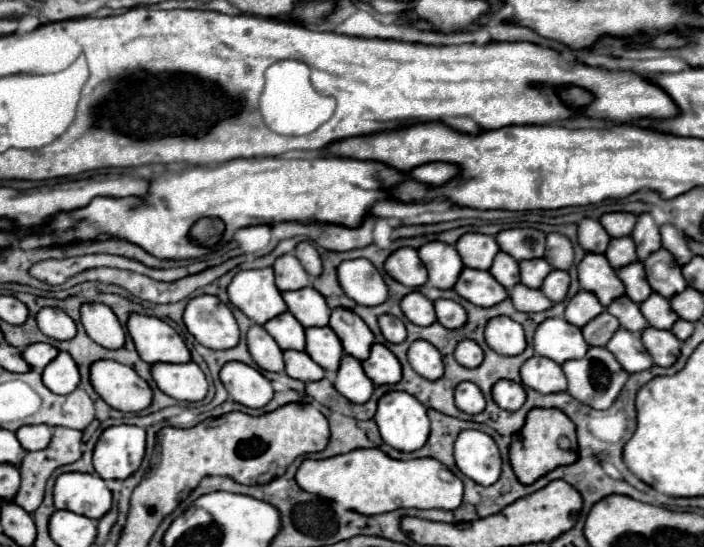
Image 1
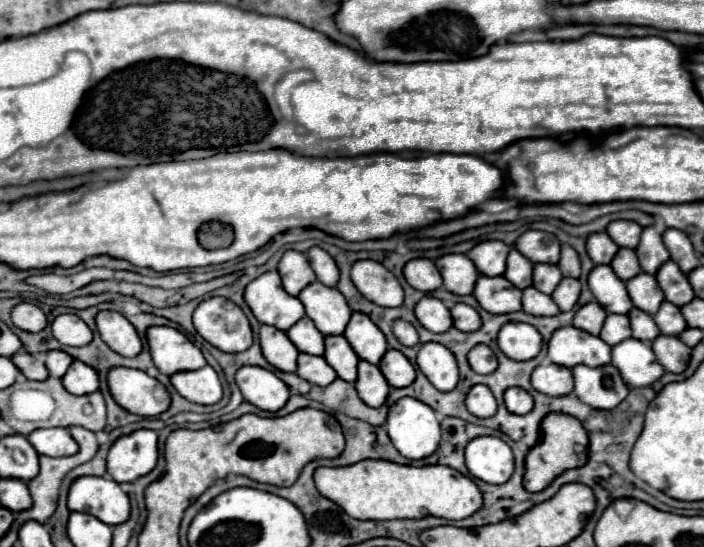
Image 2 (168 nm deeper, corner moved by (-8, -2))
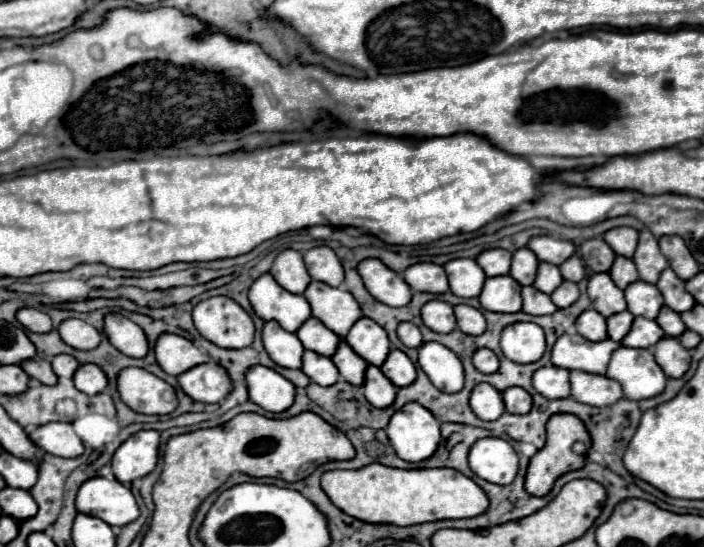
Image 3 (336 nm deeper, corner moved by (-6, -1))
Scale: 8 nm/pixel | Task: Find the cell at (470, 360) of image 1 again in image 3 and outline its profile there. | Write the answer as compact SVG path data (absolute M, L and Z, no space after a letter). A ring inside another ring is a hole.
M481 348L473 354L473 366L483 374L493 374L499 368L499 360L489 348Z

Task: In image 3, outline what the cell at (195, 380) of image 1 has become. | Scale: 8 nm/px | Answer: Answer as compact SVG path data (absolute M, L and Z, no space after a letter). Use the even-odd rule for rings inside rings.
M217 362L199 364L183 372L177 380L185 394L197 402L215 404L233 392L233 380L229 378L227 370Z

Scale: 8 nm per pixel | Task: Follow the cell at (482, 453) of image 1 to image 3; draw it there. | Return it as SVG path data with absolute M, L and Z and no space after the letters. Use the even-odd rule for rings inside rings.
M481 438L469 452L469 466L487 482L511 484L519 470L519 458L507 440Z

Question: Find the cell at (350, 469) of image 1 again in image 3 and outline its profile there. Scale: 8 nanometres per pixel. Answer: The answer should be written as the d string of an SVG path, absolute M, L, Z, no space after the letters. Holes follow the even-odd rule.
M375 462L361 470L325 472L321 488L345 514L371 524L413 526L445 518L475 518L489 508L487 494L471 478L453 468L399 470Z

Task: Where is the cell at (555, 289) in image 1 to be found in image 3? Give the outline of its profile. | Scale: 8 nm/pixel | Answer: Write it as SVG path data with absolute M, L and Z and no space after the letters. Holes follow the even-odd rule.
M563 282L553 294L551 294L551 298L553 298L553 304L557 306L557 308L569 308L573 302L577 302L577 298L579 298L579 288L577 288L577 284L575 282Z

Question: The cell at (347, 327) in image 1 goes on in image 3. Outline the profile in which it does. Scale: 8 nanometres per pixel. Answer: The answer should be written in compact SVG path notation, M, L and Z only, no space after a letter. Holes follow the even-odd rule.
M359 318L345 336L345 342L373 366L381 366L391 350L385 330L371 318Z

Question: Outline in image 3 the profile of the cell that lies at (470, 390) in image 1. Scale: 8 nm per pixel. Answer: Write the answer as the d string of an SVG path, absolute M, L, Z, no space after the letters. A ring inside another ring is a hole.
M477 384L473 388L471 408L481 420L497 420L505 412L501 392L491 384Z

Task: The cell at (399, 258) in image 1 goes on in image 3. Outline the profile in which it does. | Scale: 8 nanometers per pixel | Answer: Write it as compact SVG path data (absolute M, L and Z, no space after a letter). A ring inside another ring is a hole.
M419 262L409 266L403 272L403 280L415 290L415 292L431 292L431 294L445 294L449 290L447 276L443 266L431 264L431 262Z

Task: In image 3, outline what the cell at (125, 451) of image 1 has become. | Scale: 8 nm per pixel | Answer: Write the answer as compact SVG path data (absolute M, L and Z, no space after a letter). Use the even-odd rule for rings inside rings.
M139 430L127 438L113 456L113 474L119 482L129 484L153 472L159 458L159 432Z

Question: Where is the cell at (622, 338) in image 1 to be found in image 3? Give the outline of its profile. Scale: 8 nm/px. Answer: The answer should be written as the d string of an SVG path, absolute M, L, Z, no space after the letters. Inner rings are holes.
M617 348L605 376L621 384L627 400L655 398L665 390L667 384L667 376L657 366L651 350L643 348Z

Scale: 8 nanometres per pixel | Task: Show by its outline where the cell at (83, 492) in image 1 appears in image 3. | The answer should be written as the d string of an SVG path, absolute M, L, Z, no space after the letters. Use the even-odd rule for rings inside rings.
M91 478L77 492L77 510L97 516L111 526L125 526L139 518L135 496L117 480Z

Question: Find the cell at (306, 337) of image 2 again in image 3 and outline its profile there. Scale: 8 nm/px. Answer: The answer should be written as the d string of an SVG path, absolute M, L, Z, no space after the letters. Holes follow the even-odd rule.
M309 318L309 322L305 322L301 330L297 330L297 336L307 350L313 350L321 356L333 356L341 342L341 338L317 318Z

